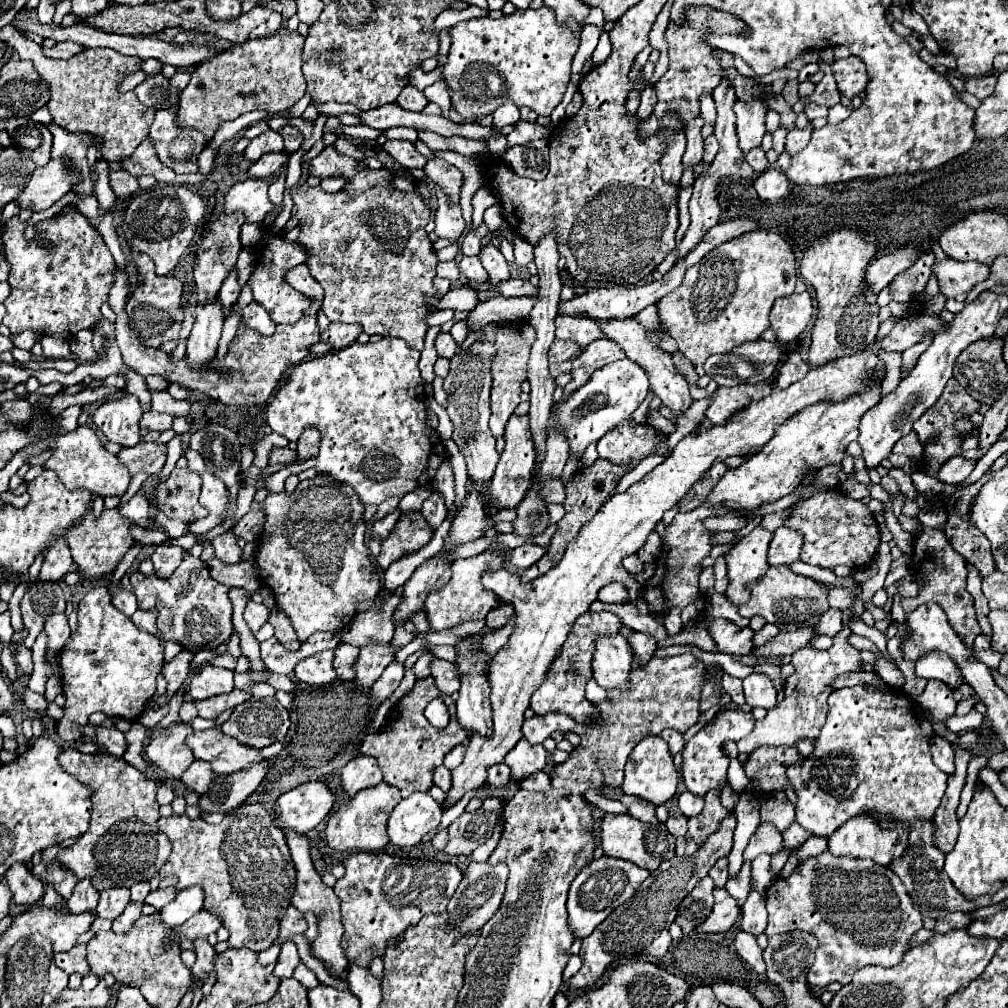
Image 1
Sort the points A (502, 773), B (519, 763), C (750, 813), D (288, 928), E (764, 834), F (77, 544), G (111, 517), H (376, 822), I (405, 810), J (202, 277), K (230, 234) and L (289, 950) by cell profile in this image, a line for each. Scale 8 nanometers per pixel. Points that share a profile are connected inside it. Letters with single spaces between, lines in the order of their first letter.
A
B
C
D
E
F G
H
I
J K
L

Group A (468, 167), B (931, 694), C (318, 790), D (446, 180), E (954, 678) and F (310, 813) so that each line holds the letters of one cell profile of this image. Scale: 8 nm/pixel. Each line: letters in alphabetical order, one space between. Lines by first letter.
A
B
C F
D
E

